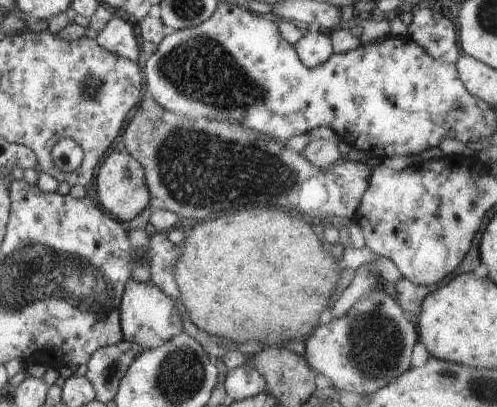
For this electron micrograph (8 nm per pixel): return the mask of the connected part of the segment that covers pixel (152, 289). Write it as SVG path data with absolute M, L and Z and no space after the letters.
M130 278L125 285L120 302L120 327L125 341L131 341L144 349L155 348L169 342L184 330L175 294L166 295L152 281L136 281Z

